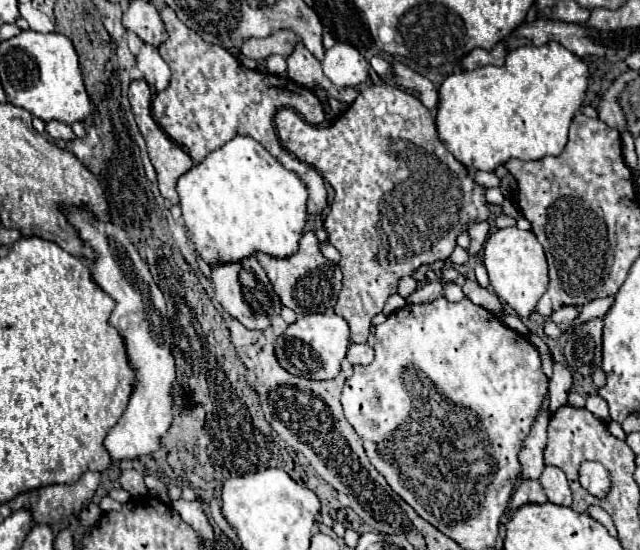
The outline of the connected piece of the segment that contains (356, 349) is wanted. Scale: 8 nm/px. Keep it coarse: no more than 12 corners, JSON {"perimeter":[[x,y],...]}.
{"perimeter":[[351,344],[349,364],[371,364],[373,348],[369,344]]}

